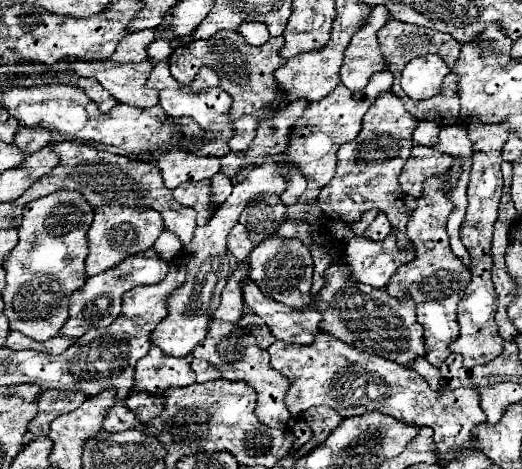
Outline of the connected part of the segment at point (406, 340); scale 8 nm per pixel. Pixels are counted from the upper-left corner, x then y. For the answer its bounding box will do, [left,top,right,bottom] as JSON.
[315,232,425,366]

